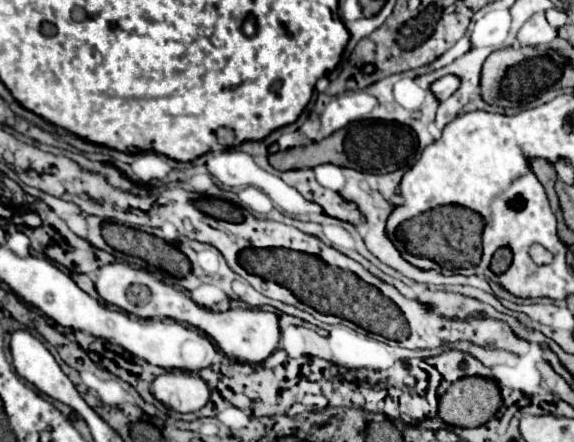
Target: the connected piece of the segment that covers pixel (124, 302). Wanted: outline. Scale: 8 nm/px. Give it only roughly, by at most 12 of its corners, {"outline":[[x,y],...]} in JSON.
{"outline":[[109,263],[95,289],[137,317],[205,331],[241,363],[279,343],[265,309],[211,311],[143,269]]}

